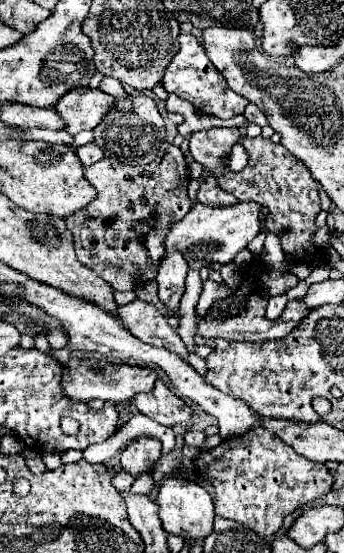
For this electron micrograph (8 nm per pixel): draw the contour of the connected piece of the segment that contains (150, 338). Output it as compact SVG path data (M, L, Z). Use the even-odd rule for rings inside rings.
M133 300L117 308L117 316L121 324L141 342L151 346L171 348L171 352L179 352L179 356L191 360L191 366L203 376L207 372L207 362L197 354L187 352L185 344L179 340L177 332L167 324L167 318L149 302Z

